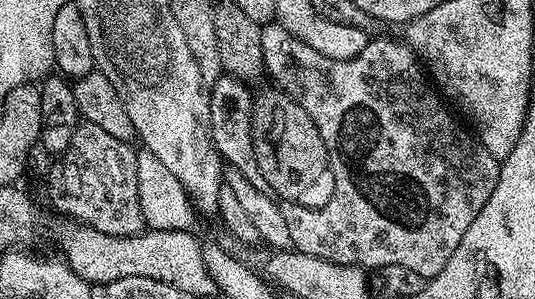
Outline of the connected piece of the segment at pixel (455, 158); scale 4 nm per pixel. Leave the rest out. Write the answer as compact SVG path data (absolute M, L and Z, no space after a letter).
M268 22L262 27L262 58L264 59L264 72L267 75L272 75L271 83L294 97L302 106L302 110L306 110L306 114L310 114L314 126L318 126L318 134L322 134L322 142L328 151L330 177L332 176L332 197L321 208L307 208L304 202L280 204L282 218L286 218L286 226L290 229L292 248L307 256L322 258L336 264L356 265L357 268L363 270L371 270L370 268L381 270L388 266L401 264L427 278L437 276L442 270L442 266L446 266L446 262L450 262L450 254L454 254L454 250L458 250L466 230L470 230L470 226L474 222L474 218L478 218L482 206L486 206L486 202L490 202L490 194L494 194L494 186L498 186L501 161L496 160L494 154L490 154L487 143L481 142L467 127L464 129L452 117L453 109L447 103L444 105L440 101L441 93L430 83L416 53L408 47L403 39L391 40L388 34L381 34L369 39L366 50L362 50L362 54L358 54L358 58L349 60L326 58L326 54L318 54L318 50L313 50L312 47L306 46L306 42L300 42L298 38L294 38L294 34L290 34L290 30L286 30L282 25Z

